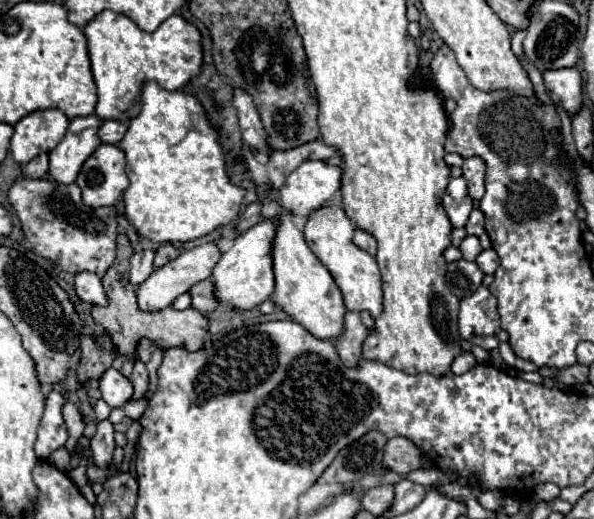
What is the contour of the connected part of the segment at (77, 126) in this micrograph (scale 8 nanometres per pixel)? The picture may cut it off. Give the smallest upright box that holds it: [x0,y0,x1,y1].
[46,115,102,185]

